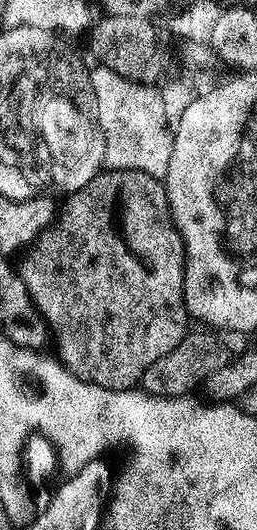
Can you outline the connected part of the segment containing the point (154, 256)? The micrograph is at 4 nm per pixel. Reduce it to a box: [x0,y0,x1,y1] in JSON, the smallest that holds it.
[19,168,191,391]

